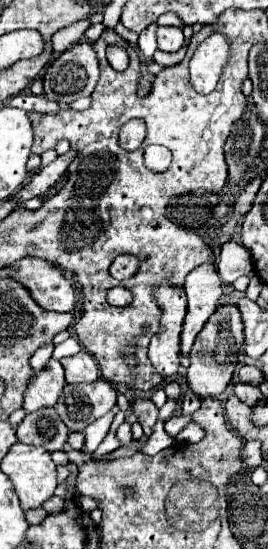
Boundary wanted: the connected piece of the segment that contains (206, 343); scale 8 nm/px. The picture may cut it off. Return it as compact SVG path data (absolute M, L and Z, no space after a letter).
M220 305L214 315L206 321L206 327L196 335L196 341L190 351L190 367L188 367L188 387L200 397L216 397L220 395L238 365L242 349L242 319L238 315L238 307Z

